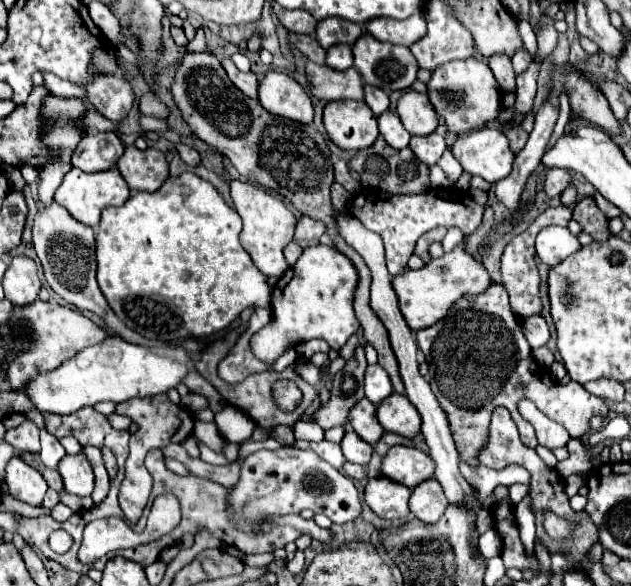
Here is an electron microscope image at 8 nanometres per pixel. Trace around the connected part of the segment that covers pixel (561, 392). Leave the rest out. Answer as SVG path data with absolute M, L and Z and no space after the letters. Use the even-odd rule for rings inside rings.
M491 281L483 295L467 295L459 299L439 323L417 333L417 345L427 357L429 371L433 371L429 373L431 391L447 413L459 457L469 467L479 467L479 451L487 445L491 409L495 409L497 403L503 403L511 411L521 441L527 447L537 447L537 437L533 425L517 413L517 403L523 397L537 403L549 419L561 423L571 437L583 437L589 433L591 417L609 415L609 407L603 399L587 393L575 381L559 385L549 371L535 365L531 347L511 311L507 291L501 283Z

